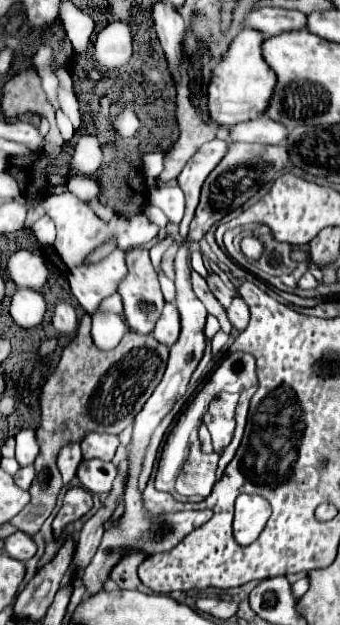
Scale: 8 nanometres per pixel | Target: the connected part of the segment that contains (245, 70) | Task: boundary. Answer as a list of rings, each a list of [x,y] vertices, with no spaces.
[[[246,28],[234,38],[222,62],[214,66],[212,70],[214,78],[208,86],[208,106],[210,106],[210,116],[218,124],[234,126],[264,116],[268,112],[268,102],[272,100],[272,90],[276,86],[276,74],[264,62],[260,44],[264,44],[264,34],[260,34],[260,30]]]

